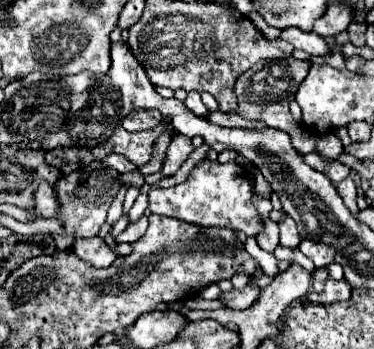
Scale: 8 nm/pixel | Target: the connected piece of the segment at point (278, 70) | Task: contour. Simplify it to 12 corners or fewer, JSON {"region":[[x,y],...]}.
{"region":[[262,60],[236,80],[236,112],[288,132],[302,154],[316,136],[288,104],[310,62]]}

